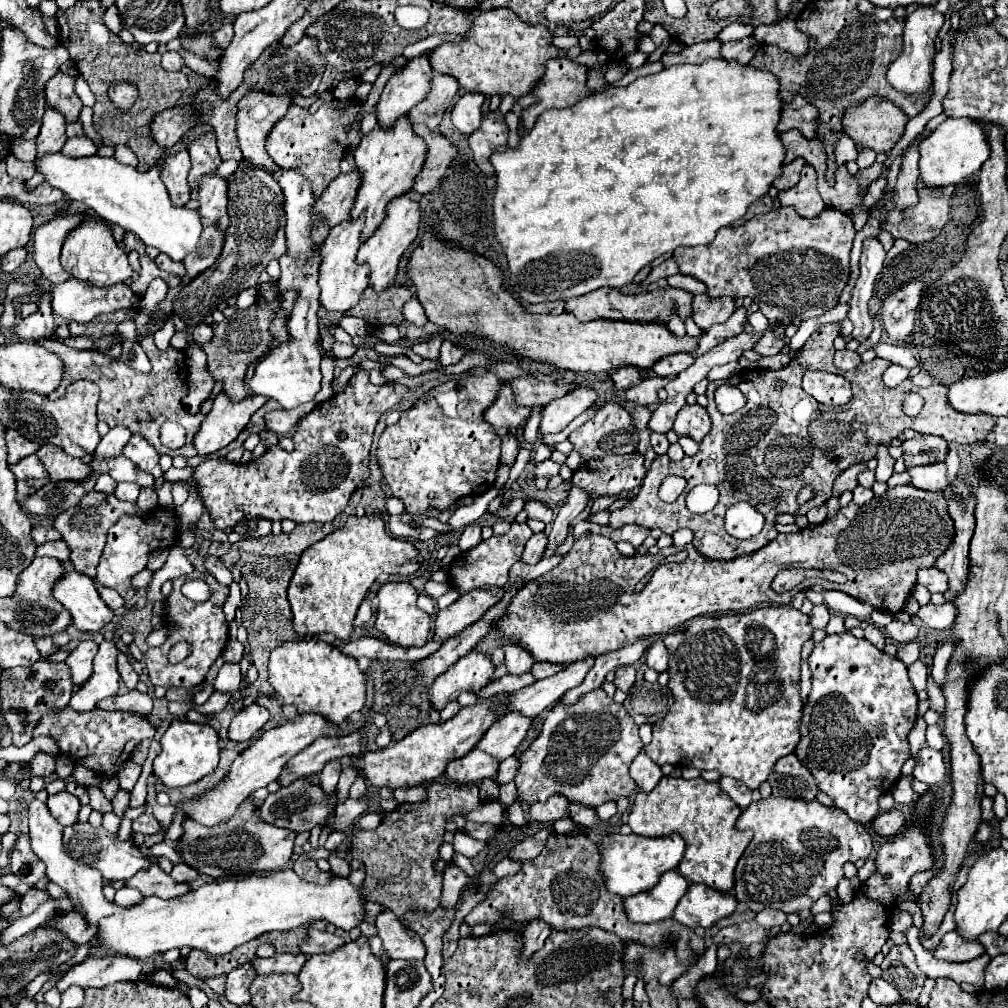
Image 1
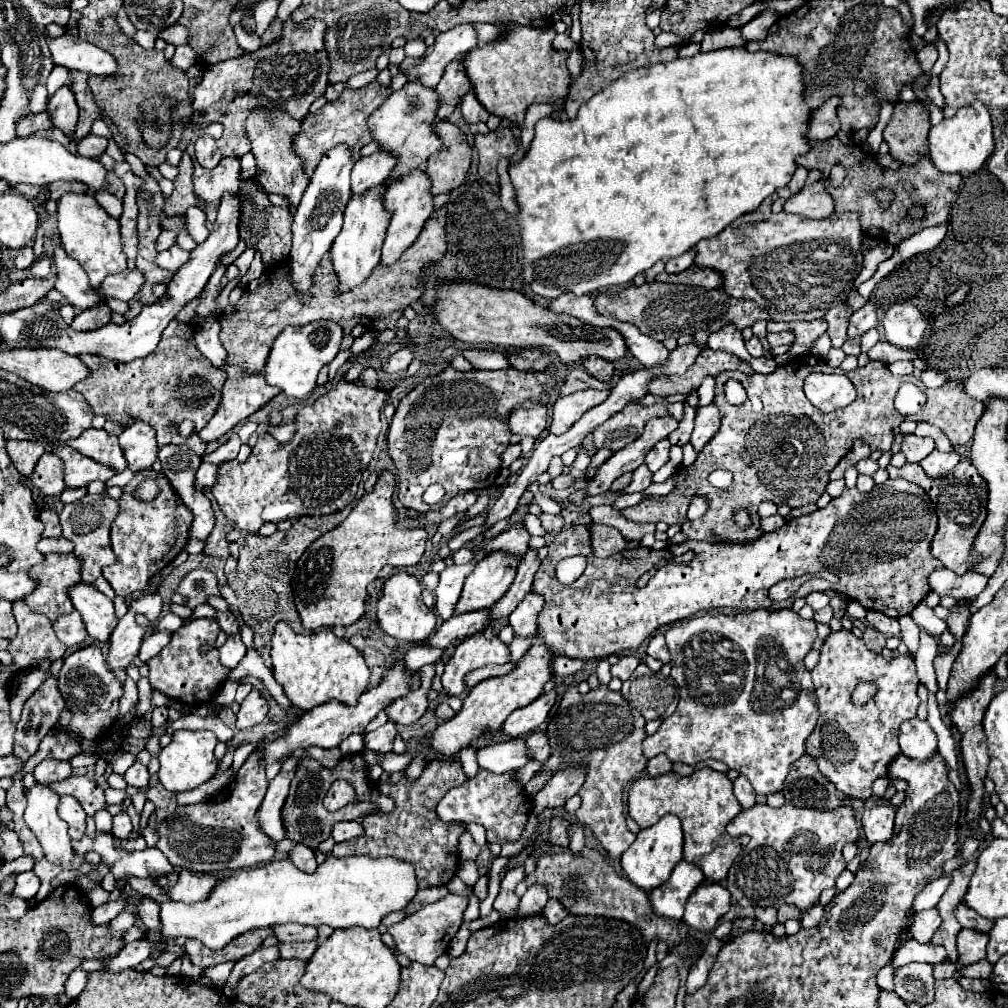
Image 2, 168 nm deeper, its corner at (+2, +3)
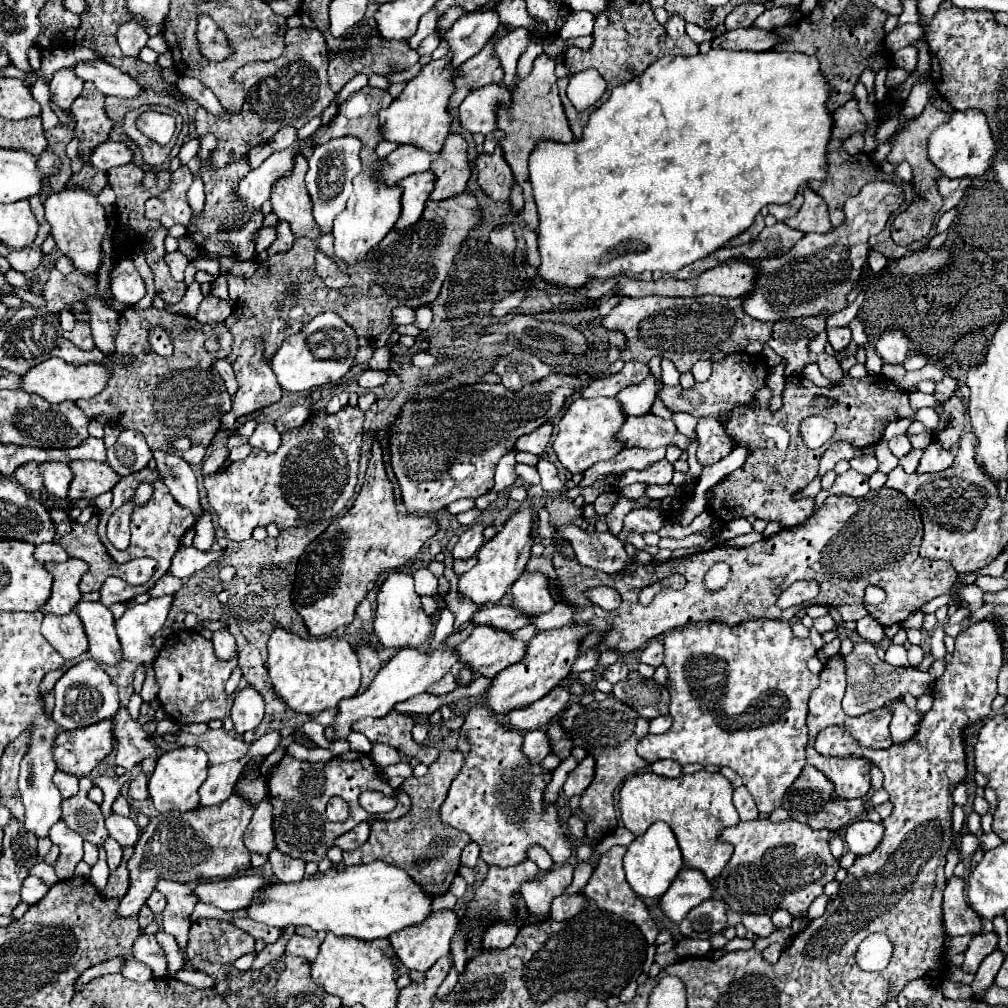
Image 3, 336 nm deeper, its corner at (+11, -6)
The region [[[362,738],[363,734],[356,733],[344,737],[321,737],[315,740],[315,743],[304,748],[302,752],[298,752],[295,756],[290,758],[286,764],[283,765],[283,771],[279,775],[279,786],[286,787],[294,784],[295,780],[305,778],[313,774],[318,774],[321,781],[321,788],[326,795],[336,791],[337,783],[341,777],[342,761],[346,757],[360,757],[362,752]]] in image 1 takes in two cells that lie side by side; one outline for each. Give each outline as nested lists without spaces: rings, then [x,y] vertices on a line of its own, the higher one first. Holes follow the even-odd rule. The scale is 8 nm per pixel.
[[[361,733],[337,738],[321,737],[290,758],[283,765],[283,771],[276,781],[281,787],[290,786],[295,783],[295,780],[321,773],[328,760],[343,761],[346,757],[360,757],[362,738]]]
[[[340,759],[328,760],[325,763],[323,770],[318,774],[321,781],[321,788],[326,795],[330,795],[331,792],[336,791],[337,783],[341,777],[342,761]]]

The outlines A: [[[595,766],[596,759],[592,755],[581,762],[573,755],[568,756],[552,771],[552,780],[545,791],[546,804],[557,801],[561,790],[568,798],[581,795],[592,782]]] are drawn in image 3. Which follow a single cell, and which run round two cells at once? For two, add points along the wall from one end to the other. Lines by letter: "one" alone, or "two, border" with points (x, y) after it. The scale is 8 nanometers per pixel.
A: two, border (579, 763), (567, 774), (562, 786), (563, 789)

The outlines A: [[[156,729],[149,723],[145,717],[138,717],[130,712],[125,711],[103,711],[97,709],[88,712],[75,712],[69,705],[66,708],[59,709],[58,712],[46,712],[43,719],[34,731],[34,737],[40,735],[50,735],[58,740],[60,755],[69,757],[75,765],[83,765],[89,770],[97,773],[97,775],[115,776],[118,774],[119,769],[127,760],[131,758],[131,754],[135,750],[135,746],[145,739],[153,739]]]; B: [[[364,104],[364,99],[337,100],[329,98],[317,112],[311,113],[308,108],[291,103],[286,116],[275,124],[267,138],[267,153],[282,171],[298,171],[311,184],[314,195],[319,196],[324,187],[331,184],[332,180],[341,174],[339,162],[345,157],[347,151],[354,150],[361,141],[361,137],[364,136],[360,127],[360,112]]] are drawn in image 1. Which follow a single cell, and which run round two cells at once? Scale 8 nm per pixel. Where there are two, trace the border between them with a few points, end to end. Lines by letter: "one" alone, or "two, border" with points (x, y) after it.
A: one
B: one

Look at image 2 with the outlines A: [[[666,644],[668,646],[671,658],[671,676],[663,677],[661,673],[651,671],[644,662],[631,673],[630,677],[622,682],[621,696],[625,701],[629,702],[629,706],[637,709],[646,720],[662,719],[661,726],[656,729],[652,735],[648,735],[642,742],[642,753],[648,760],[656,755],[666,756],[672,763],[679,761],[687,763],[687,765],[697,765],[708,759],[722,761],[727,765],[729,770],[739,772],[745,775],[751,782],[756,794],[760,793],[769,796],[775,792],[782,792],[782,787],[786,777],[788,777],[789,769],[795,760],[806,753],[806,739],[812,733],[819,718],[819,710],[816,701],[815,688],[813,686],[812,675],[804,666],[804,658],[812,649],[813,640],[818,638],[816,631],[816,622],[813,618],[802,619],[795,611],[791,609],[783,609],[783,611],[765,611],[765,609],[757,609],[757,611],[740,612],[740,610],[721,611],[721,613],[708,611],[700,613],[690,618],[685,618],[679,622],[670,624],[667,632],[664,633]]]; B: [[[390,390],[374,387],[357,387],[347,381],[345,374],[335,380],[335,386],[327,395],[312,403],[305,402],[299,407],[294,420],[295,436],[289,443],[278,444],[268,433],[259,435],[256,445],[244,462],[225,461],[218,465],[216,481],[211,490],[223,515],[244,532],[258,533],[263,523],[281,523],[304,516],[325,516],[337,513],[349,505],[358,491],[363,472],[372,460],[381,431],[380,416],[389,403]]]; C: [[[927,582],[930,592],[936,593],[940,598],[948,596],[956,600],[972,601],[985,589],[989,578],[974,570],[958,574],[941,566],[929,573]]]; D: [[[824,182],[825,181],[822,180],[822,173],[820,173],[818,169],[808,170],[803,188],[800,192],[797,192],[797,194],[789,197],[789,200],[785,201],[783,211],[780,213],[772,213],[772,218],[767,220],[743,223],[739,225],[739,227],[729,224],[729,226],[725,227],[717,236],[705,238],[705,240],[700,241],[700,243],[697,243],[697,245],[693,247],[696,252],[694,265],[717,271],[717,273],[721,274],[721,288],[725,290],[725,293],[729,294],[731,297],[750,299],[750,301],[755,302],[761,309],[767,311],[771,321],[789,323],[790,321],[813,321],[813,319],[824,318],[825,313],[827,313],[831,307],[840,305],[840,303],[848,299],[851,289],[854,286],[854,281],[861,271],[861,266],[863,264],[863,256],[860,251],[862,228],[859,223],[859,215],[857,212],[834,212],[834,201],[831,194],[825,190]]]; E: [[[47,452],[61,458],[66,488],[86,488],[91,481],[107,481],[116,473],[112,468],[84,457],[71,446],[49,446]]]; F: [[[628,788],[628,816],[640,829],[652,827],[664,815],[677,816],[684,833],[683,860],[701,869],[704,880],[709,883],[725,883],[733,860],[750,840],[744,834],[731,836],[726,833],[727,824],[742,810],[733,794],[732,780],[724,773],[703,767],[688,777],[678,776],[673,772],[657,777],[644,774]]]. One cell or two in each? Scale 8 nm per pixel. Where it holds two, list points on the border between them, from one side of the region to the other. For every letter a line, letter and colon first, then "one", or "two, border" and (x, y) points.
A: two, border (670, 676), (677, 685), (678, 700), (675, 710), (662, 720)
B: one
C: one
D: two, border (783, 210), (817, 219), (829, 216), (833, 211)
E: one
F: one

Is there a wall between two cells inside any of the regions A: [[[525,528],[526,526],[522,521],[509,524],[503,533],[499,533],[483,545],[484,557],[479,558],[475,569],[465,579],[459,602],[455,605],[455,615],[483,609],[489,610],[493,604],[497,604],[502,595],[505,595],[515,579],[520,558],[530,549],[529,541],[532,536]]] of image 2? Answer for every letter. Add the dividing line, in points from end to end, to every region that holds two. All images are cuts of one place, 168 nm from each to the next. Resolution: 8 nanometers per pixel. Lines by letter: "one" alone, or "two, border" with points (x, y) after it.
A: two, border (484, 556), (493, 551), (501, 551), (519, 558)

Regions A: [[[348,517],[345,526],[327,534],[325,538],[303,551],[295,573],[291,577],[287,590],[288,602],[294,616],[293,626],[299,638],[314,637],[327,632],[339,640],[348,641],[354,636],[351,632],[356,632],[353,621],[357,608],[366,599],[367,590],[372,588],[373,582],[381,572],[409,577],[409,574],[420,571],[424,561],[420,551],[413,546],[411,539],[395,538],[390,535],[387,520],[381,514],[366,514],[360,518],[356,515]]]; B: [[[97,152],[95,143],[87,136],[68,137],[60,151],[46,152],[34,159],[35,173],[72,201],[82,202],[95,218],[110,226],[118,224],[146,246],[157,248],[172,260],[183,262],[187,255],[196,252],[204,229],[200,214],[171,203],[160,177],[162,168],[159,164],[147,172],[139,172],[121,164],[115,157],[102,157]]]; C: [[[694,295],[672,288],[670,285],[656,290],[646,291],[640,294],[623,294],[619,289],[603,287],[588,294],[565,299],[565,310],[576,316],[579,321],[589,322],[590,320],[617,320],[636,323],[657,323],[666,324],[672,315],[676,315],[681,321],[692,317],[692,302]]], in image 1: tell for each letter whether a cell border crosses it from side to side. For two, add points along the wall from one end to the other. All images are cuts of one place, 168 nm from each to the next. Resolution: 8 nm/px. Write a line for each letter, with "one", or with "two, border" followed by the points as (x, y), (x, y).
A: one
B: two, border (59, 151), (64, 155), (74, 157), (96, 154)
C: one

